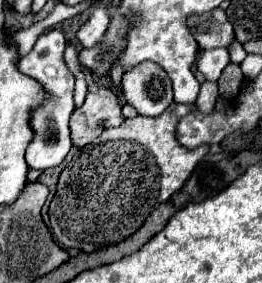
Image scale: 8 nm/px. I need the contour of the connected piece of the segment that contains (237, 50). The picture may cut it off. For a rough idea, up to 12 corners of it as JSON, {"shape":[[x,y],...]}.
{"shape":[[236,38],[228,46],[230,62],[240,64],[246,58],[242,44]]}

